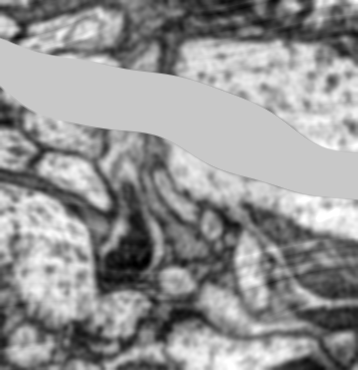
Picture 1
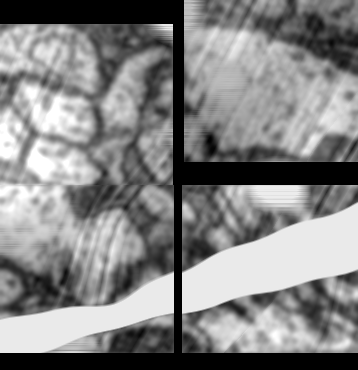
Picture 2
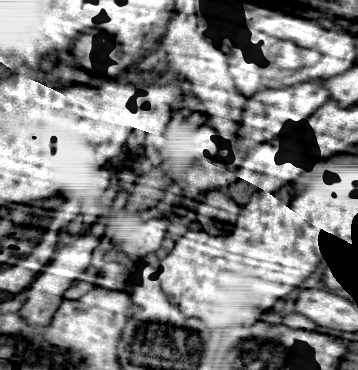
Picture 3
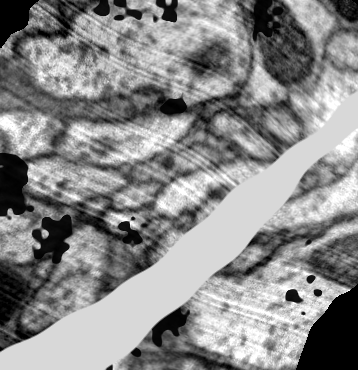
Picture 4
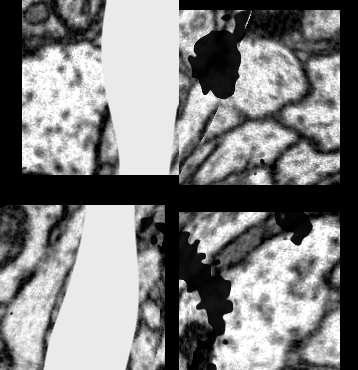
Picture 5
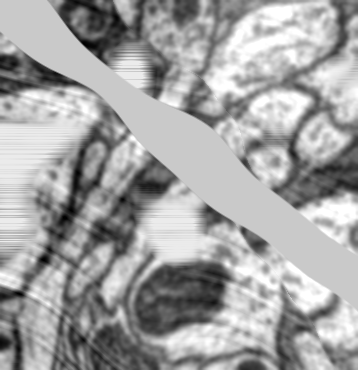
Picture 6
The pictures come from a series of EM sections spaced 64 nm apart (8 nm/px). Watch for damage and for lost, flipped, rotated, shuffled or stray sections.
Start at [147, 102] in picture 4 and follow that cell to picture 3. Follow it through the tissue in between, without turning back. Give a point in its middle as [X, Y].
[216, 212]

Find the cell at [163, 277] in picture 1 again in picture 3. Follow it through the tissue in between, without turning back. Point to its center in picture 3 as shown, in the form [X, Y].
[147, 238]

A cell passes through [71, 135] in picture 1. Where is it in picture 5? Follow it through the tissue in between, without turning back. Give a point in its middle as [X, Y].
[256, 144]

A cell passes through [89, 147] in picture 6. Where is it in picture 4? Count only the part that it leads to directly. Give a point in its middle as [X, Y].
[251, 256]

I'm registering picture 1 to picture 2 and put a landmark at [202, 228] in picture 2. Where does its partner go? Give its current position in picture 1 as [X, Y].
[205, 304]

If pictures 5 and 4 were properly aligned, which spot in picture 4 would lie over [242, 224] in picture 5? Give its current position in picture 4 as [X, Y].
[102, 127]

